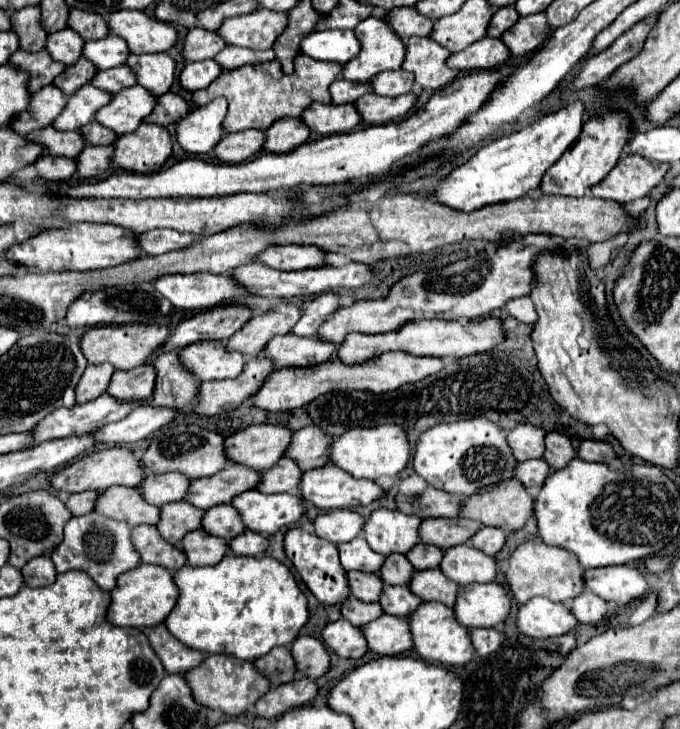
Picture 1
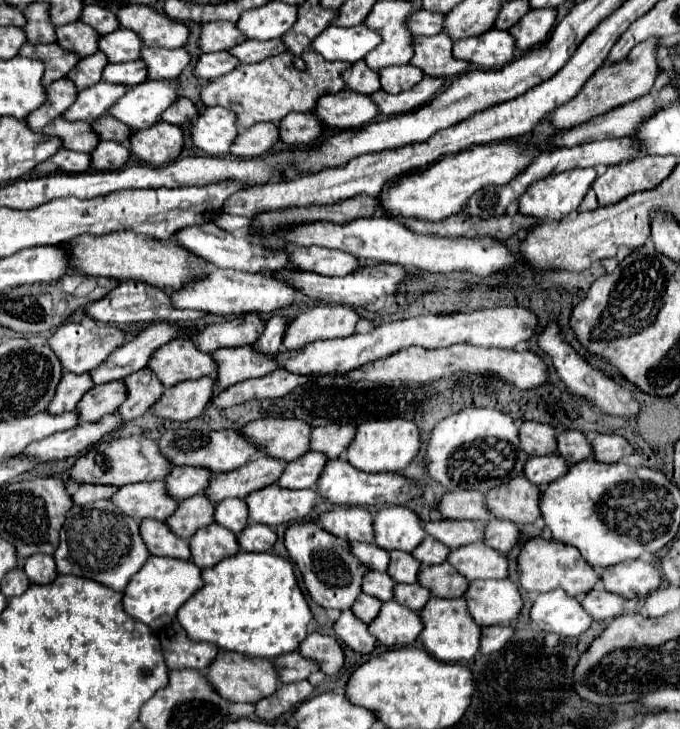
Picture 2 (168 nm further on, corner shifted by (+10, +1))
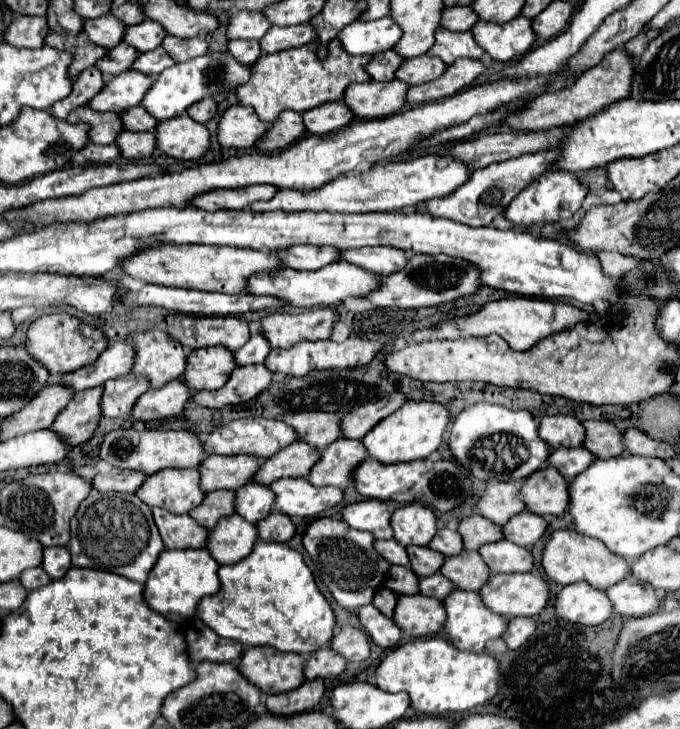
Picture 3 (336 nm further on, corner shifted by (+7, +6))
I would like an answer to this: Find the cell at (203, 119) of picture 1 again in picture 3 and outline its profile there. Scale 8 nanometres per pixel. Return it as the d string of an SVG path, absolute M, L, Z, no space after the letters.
M230 106L218 122L216 140L226 148L248 148L266 132L266 124L258 120L254 108L250 106Z

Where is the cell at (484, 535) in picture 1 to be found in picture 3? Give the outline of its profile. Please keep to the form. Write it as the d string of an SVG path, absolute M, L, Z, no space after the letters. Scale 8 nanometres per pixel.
M520 512L502 526L504 538L518 546L534 546L544 534L544 530L546 530L546 520L532 512Z

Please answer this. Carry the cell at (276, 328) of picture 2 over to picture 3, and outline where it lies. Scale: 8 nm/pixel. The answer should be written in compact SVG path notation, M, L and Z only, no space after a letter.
M254 332L252 338L234 354L234 358L238 360L240 366L248 366L264 362L268 352L270 352L270 342L266 340L266 336L262 336L262 332Z

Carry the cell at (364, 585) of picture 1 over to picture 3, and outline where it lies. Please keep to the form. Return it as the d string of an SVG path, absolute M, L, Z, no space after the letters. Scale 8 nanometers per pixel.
M390 566L384 586L388 586L398 596L400 594L416 594L418 592L418 576L414 576L414 572L408 566Z

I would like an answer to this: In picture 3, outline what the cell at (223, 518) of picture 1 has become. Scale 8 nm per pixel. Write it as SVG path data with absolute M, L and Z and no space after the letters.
M244 484L242 488L236 490L234 498L234 512L240 514L246 522L256 524L258 520L266 518L272 510L274 494L270 492L268 486L260 484Z

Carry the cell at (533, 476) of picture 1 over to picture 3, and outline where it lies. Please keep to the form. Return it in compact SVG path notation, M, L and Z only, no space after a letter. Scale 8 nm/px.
M560 448L548 456L548 464L554 466L566 482L584 472L594 462L594 454L586 452L586 448Z

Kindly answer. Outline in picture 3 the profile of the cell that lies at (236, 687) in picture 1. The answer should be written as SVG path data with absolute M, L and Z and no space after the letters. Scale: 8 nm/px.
M246 648L240 656L238 670L264 694L288 692L304 682L304 658L298 654L278 652L276 648Z

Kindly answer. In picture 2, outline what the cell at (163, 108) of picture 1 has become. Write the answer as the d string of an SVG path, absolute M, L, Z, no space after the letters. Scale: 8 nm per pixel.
M179 97L165 113L163 113L163 121L173 123L173 125L185 125L189 121L193 121L197 117L197 107L187 99L187 97Z

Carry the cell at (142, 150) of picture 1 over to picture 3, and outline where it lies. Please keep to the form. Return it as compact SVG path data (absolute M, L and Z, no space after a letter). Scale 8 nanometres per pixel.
M188 114L164 120L156 126L156 148L178 160L196 160L210 146L210 134L206 126L194 122Z

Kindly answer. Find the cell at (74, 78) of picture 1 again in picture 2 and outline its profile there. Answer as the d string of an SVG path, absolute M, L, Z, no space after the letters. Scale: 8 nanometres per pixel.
M93 53L91 57L83 57L77 67L67 75L71 81L75 81L77 89L85 89L85 87L91 87L95 83L101 81L101 73L105 69L109 61L105 61L105 57L101 53Z

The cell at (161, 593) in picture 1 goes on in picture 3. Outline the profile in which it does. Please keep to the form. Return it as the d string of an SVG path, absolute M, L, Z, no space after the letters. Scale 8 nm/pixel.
M206 548L198 550L164 550L158 556L158 562L148 574L148 580L144 584L144 598L146 604L162 614L164 618L172 622L186 622L188 618L194 618L196 604L200 598L214 594L220 588L218 580L218 564L212 556L208 556Z

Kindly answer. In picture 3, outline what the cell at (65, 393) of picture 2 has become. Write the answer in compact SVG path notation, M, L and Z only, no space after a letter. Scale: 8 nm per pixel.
M50 384L44 388L44 392L26 404L22 412L10 416L10 424L6 424L6 436L2 440L14 438L18 434L50 428L54 424L54 418L66 408L66 404L72 400L74 390L66 388L66 384Z

